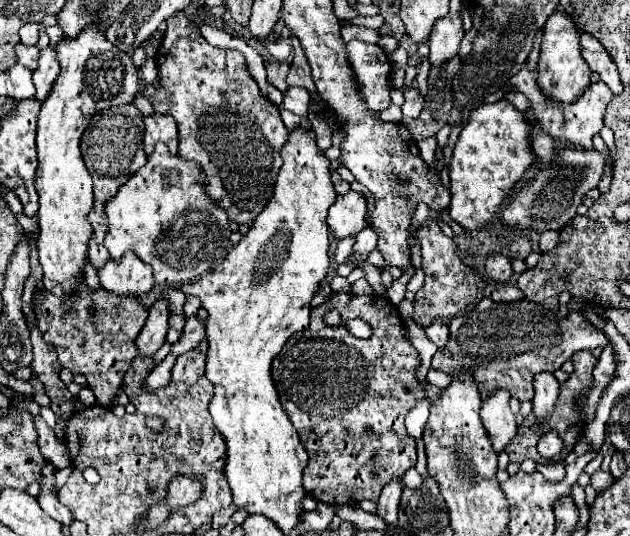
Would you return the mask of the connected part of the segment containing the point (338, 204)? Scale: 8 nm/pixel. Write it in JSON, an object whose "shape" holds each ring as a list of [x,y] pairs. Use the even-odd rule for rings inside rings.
{"shape":[[[349,191],[345,195],[337,195],[337,201],[329,209],[327,223],[337,239],[345,239],[349,235],[357,235],[365,227],[367,217],[367,201],[361,193]]]}

